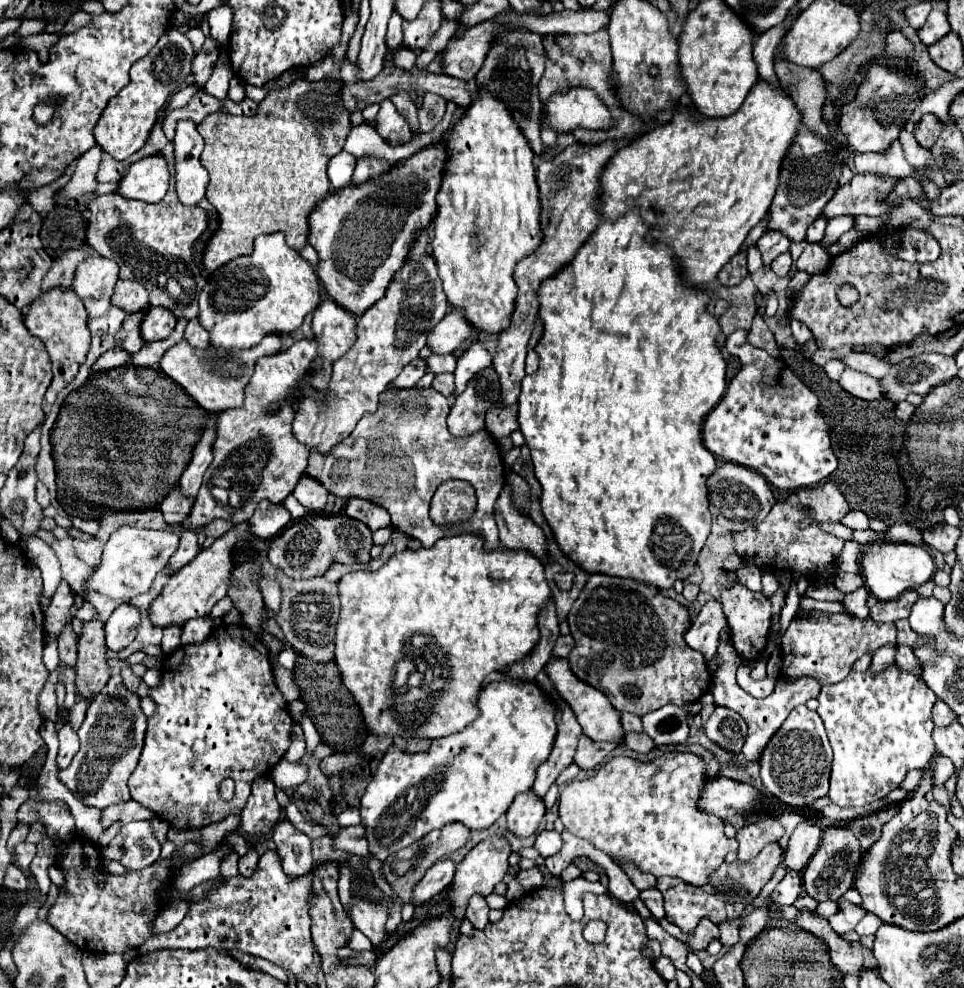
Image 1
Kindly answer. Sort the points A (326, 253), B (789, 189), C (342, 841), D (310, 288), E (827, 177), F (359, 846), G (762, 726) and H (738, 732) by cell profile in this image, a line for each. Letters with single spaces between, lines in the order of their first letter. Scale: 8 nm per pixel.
A
B E
C F
D
G
H

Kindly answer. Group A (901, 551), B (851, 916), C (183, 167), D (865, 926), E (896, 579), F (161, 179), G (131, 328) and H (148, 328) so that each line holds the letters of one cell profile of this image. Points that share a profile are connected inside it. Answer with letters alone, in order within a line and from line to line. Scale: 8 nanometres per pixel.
A E
B
C
D
F
G
H

